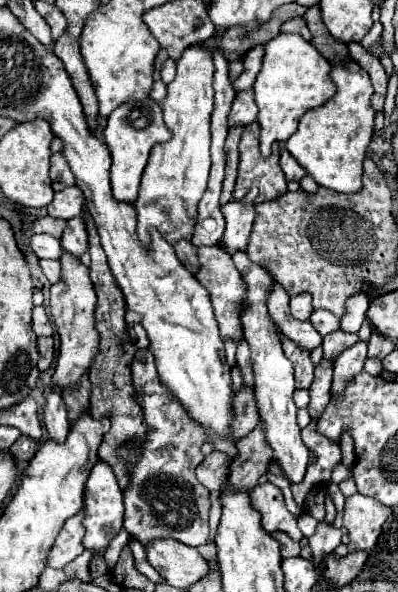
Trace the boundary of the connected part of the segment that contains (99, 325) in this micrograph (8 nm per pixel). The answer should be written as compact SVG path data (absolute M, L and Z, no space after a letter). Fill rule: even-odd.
M84 207L84 219L86 219L86 227L88 227L88 253L92 257L92 263L88 267L90 271L90 279L94 283L98 301L96 301L96 315L94 315L94 327L100 335L100 345L98 345L98 353L90 365L90 383L92 383L92 397L90 397L90 409L94 419L102 419L108 417L112 427L110 431L104 435L104 441L100 445L100 459L108 461L118 477L118 483L122 489L128 487L130 483L130 475L126 471L126 465L116 457L116 447L120 443L124 443L130 437L138 437L142 441L142 435L146 435L146 423L142 419L142 411L134 399L134 389L130 385L130 363L134 359L134 343L128 339L124 327L124 311L126 311L126 303L124 303L124 295L118 287L118 283L112 277L112 271L106 263L106 255L104 249L100 247L100 237L96 233L94 221L90 219L90 213ZM96 389L102 389L102 399L96 399Z

